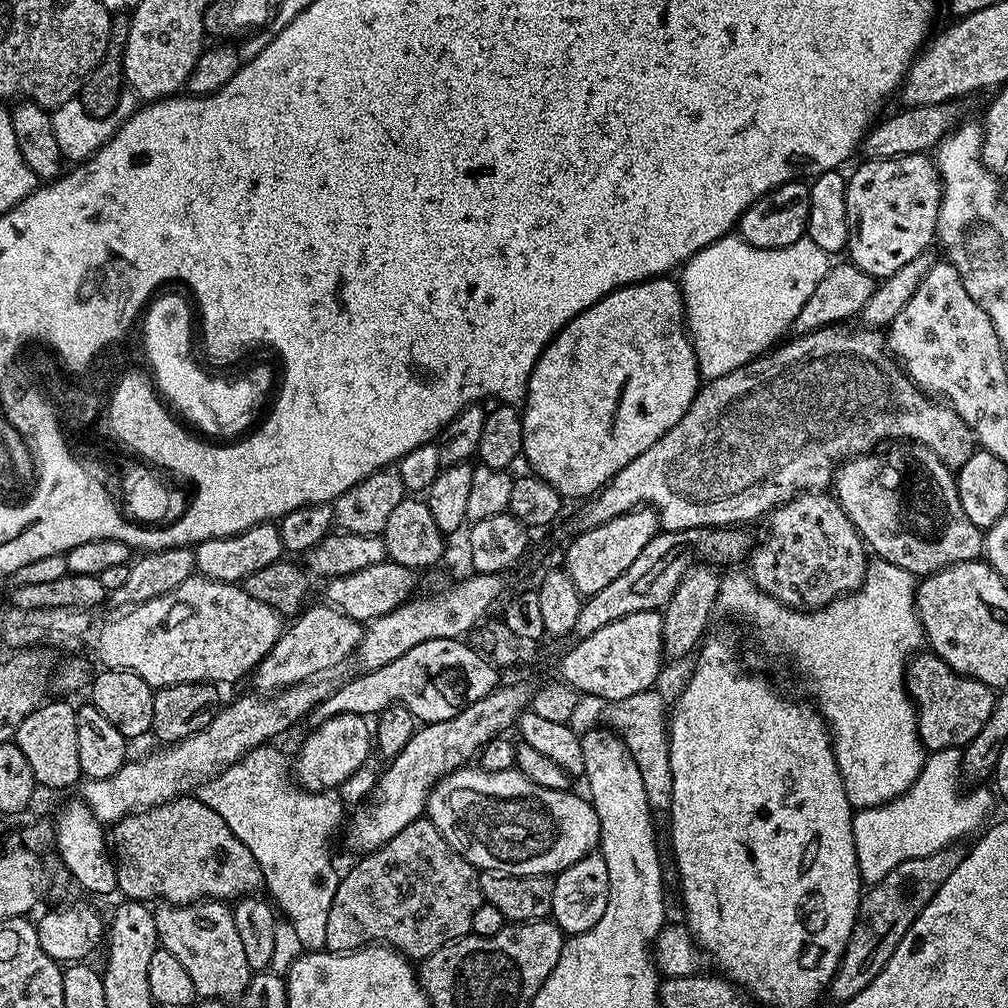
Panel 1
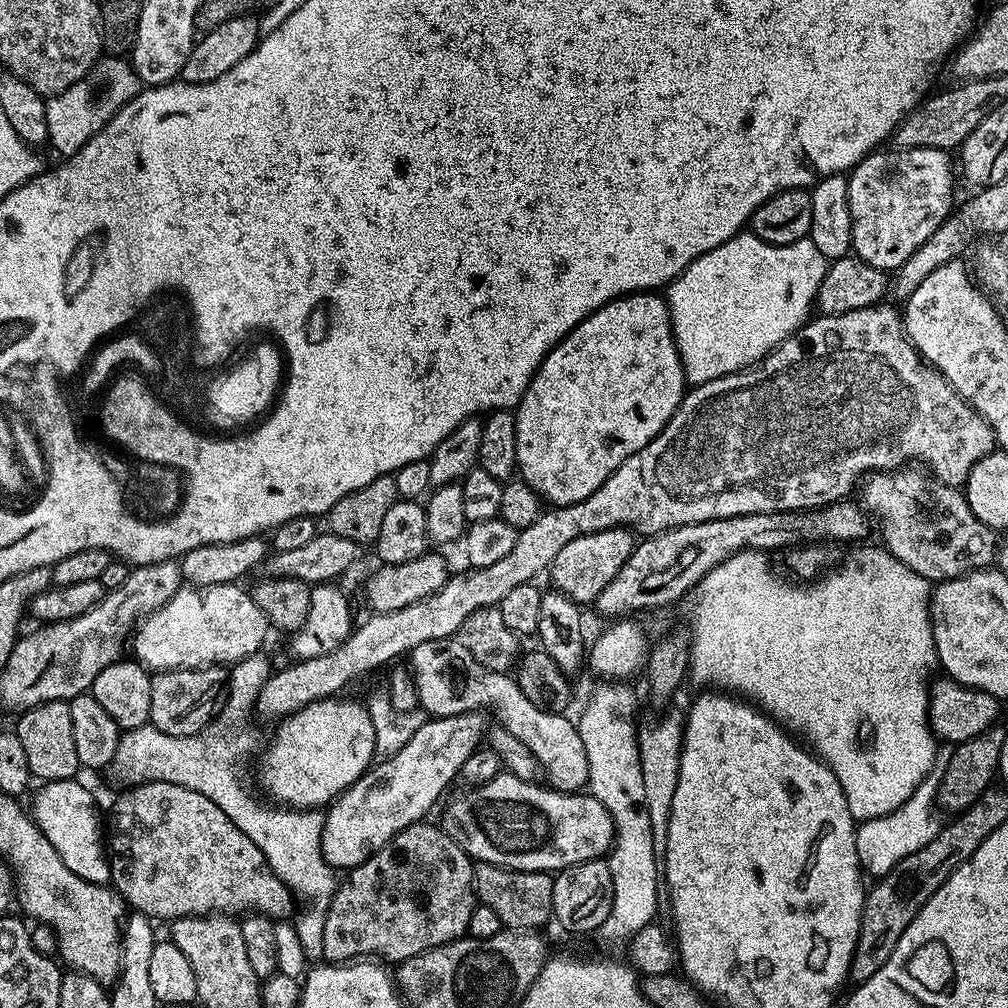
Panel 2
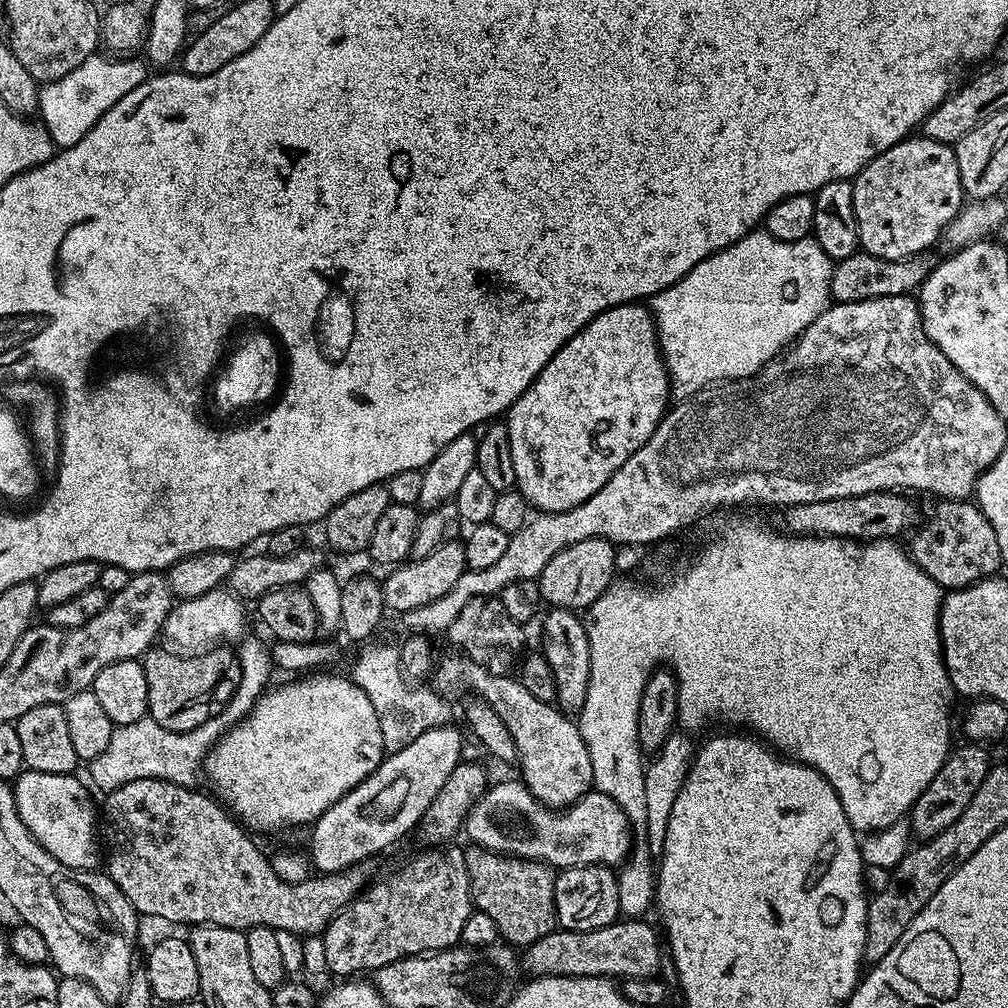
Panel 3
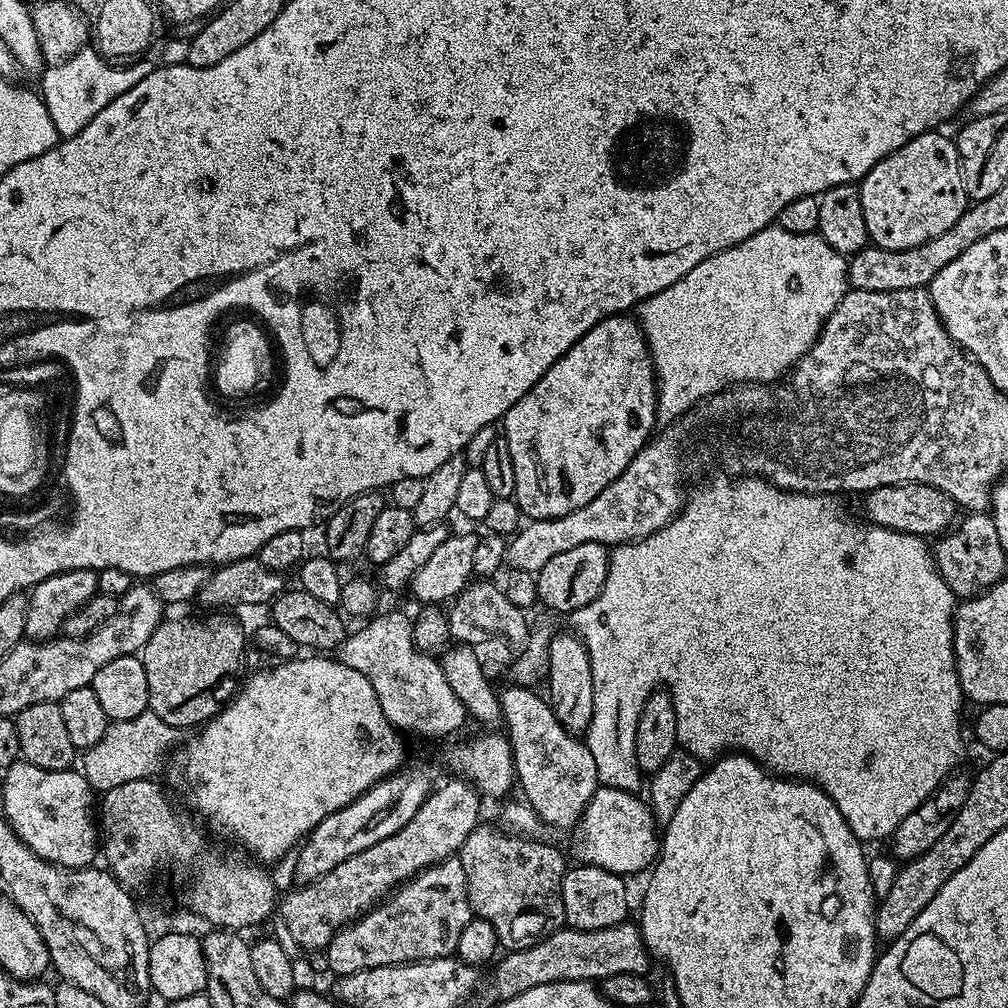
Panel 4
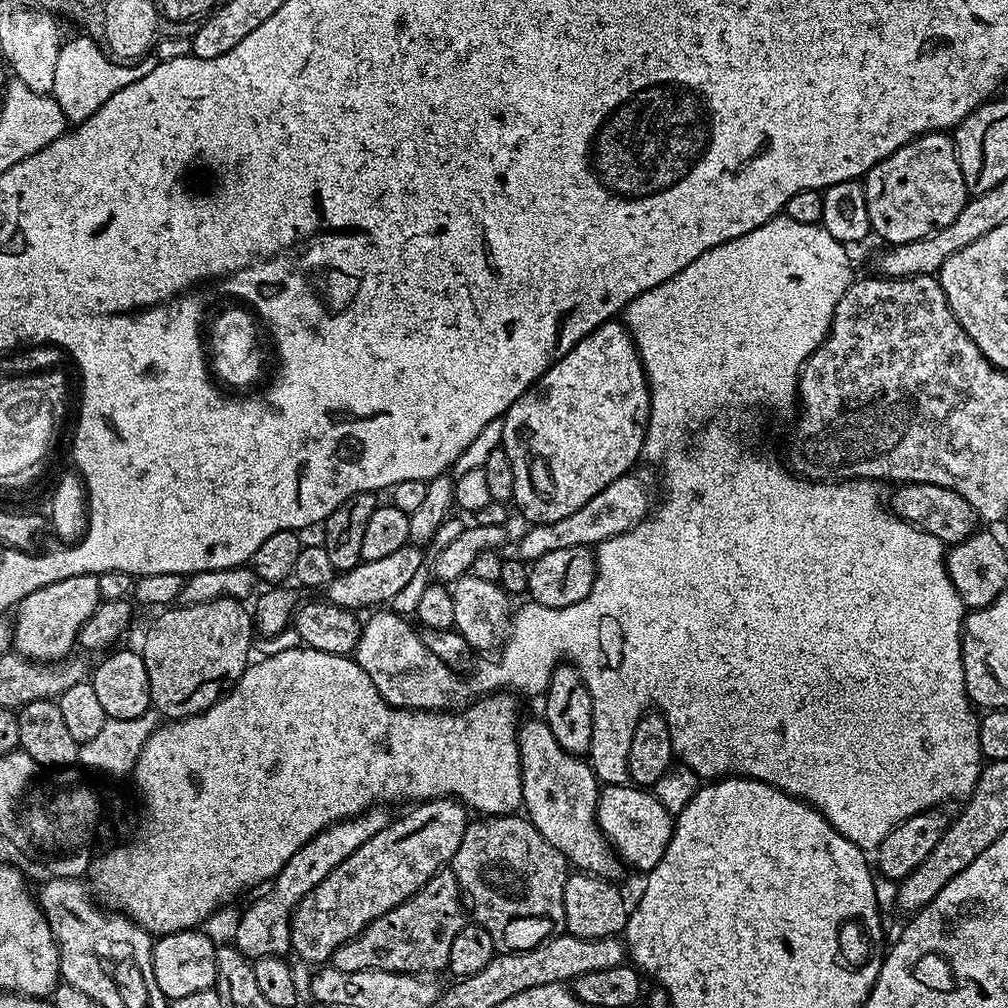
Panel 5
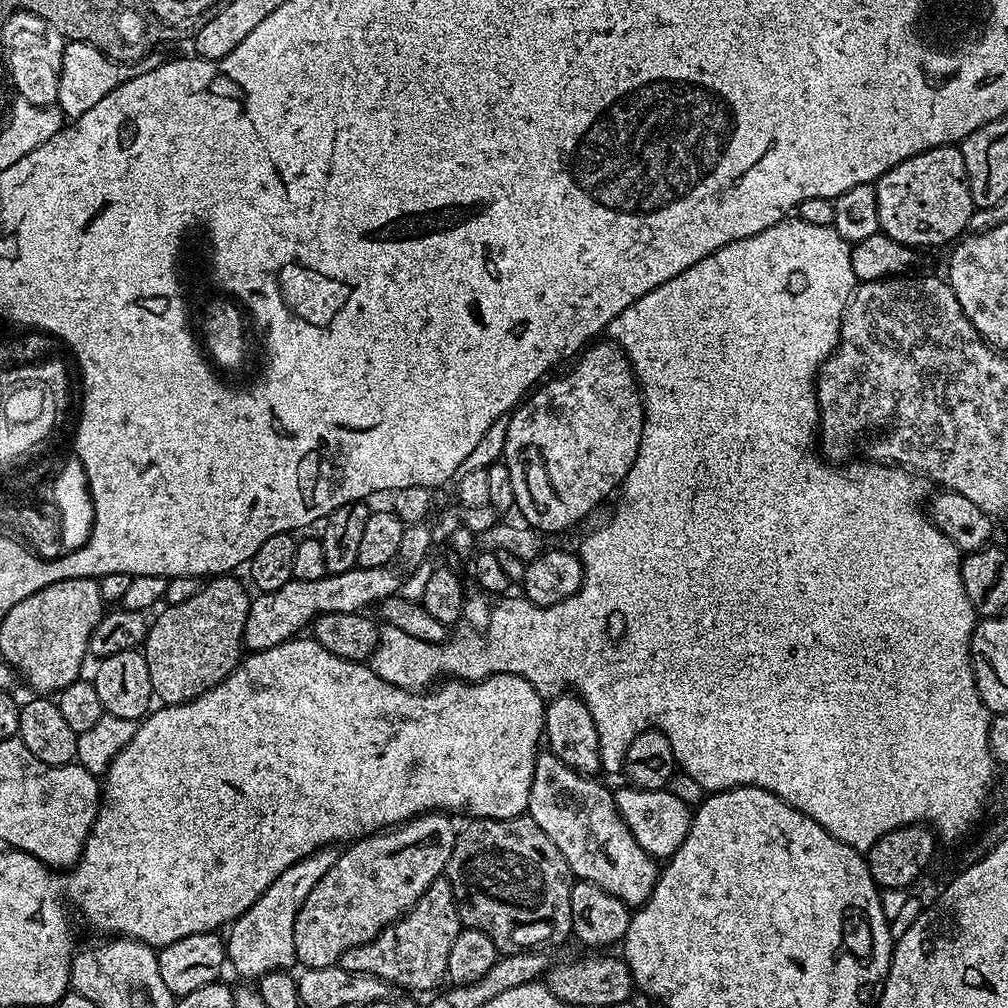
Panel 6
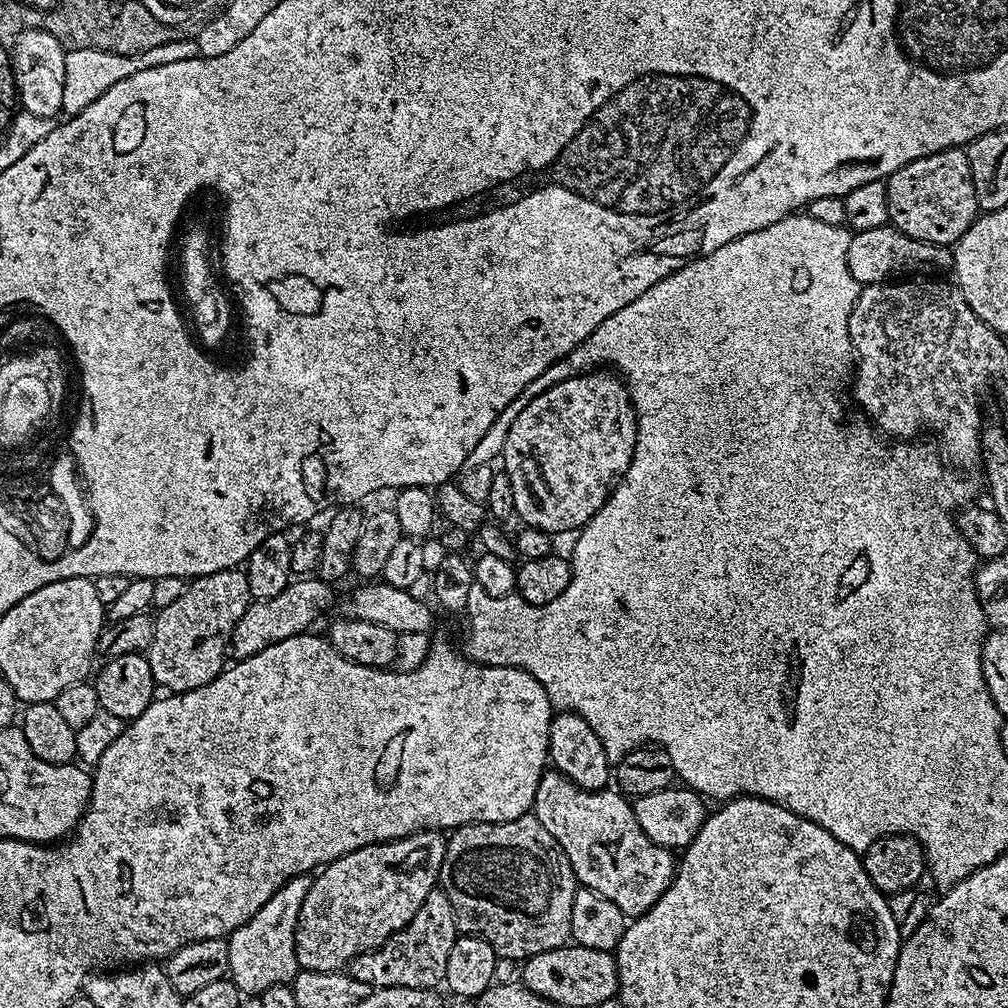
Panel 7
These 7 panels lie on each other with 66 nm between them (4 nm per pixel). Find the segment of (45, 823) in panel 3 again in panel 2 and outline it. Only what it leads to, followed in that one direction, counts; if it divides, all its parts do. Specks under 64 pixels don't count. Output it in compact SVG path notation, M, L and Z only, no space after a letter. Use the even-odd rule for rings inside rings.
M79 779L70 780L49 780L43 785L44 788L32 800L30 804L30 815L40 827L40 833L48 839L50 846L58 850L62 862L78 874L86 882L107 885L112 878L112 866L109 857L106 855L106 844L100 841L100 820L96 817L96 804L92 801L92 796L88 793L88 788L84 784L79 784Z

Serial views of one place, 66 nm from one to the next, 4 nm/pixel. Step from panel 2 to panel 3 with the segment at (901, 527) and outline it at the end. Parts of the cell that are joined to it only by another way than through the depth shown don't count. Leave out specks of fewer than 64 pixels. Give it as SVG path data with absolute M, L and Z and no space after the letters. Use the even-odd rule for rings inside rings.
M945 500L932 512L932 517L911 533L910 555L914 563L941 589L969 588L980 580L997 575L1002 563L999 556L997 535L990 522L983 516L975 503L968 500Z

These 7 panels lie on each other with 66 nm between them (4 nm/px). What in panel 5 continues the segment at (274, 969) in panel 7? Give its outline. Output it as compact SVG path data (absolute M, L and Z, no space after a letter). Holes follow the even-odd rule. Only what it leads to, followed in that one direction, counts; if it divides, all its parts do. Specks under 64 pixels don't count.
M377 806L350 820L337 820L335 824L310 838L310 842L302 845L294 858L290 858L290 862L286 862L275 880L271 881L267 889L269 892L245 910L244 917L236 924L234 947L253 961L261 960L263 956L284 956L292 946L290 917L295 912L296 905L303 896L310 894L310 890L314 890L314 886L318 886L318 882L322 882L322 878L326 878L326 874L330 874L330 870L346 862L346 858L350 858L350 854L354 854L354 850L358 850L362 842L370 842L374 834L378 834L390 823L390 816L382 809L383 807Z

